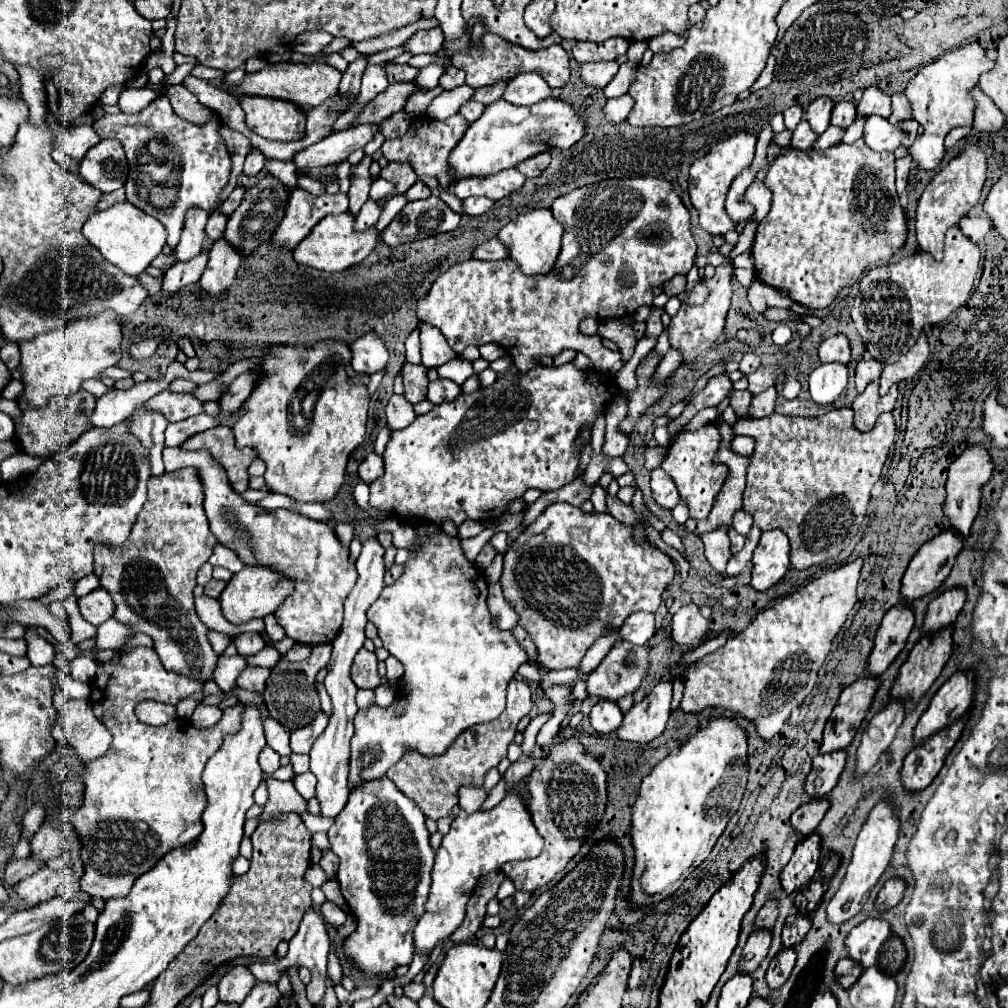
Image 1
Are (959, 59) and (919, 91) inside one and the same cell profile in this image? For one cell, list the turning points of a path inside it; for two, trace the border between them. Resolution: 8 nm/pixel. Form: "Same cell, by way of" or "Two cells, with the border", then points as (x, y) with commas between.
Same cell, by way of (941, 75)

